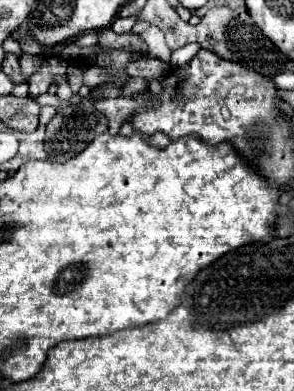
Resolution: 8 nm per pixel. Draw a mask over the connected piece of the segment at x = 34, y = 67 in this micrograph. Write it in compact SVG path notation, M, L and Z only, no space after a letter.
M24 54L22 57L20 57L21 71L25 79L28 79L40 68L41 57L42 56L32 56L29 54Z

